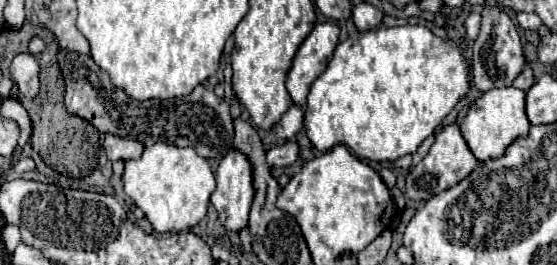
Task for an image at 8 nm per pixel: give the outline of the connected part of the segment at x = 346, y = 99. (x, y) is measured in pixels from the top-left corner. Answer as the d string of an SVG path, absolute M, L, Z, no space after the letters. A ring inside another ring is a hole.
M395 26L395 28L373 28L367 32L361 32L357 38L349 38L345 42L341 42L335 48L333 58L327 64L327 70L313 82L309 96L307 96L307 106L305 106L305 132L311 140L311 144L319 150L319 152L327 152L337 144L345 144L355 156L363 158L363 160L371 160L371 162L393 162L405 154L413 154L417 152L417 148L421 146L421 142L431 136L435 132L435 128L445 120L445 116L459 104L459 100L469 92L471 82L469 82L469 72L467 72L467 60L463 56L463 50L453 42L453 40L445 40L435 36L429 28L425 26Z

